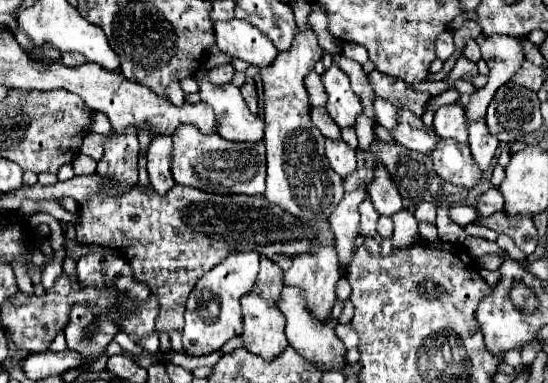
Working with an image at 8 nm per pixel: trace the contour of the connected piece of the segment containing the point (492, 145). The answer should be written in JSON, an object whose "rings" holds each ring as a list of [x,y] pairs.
{"rings":[[[479,119],[473,123],[467,121],[467,127],[469,127],[469,147],[473,153],[473,159],[479,163],[481,169],[489,169],[489,163],[499,147],[499,141],[493,139],[493,135],[489,135],[485,127],[485,119]]]}

